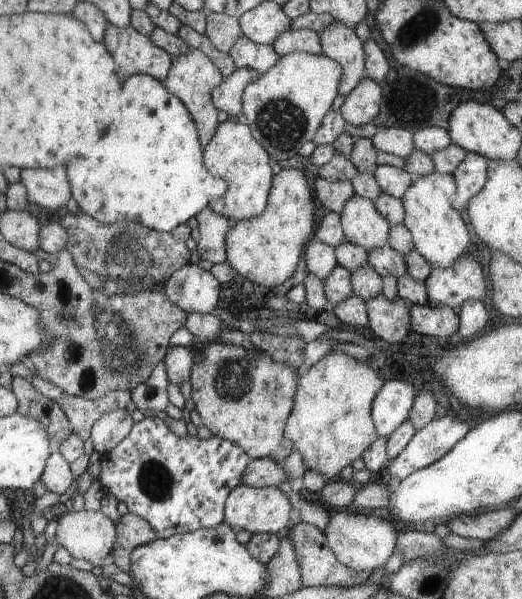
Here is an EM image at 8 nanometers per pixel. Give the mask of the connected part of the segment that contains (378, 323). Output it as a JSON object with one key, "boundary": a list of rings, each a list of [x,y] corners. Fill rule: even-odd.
{"boundary":[[[383,293],[364,299],[368,327],[385,342],[399,342],[411,334],[410,307],[402,298],[387,299]]]}

